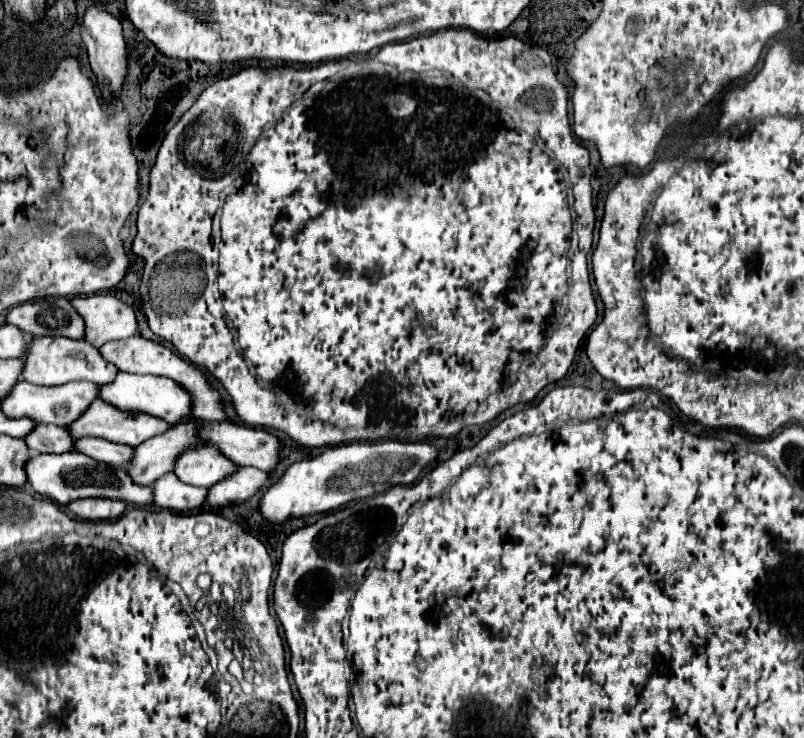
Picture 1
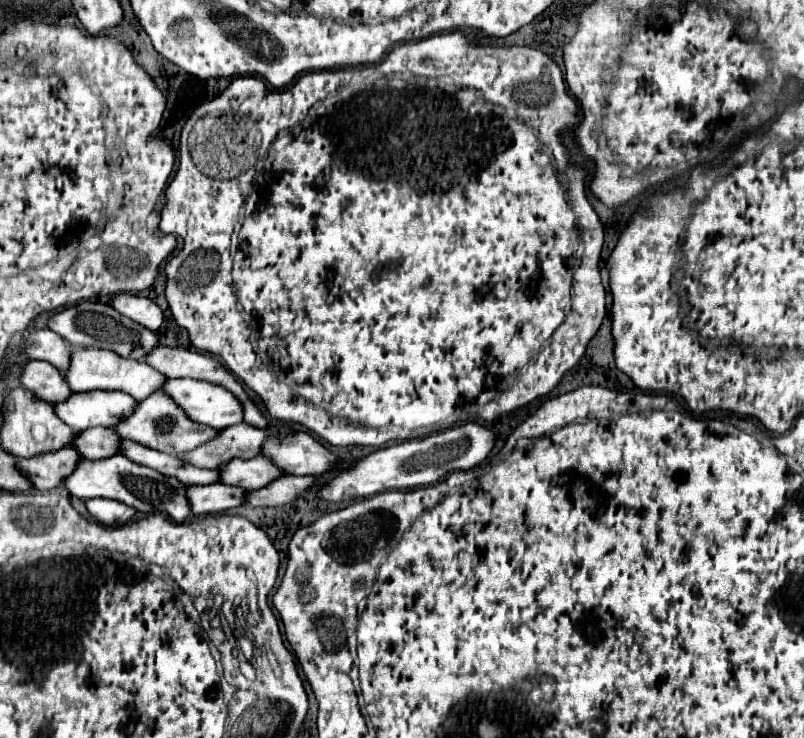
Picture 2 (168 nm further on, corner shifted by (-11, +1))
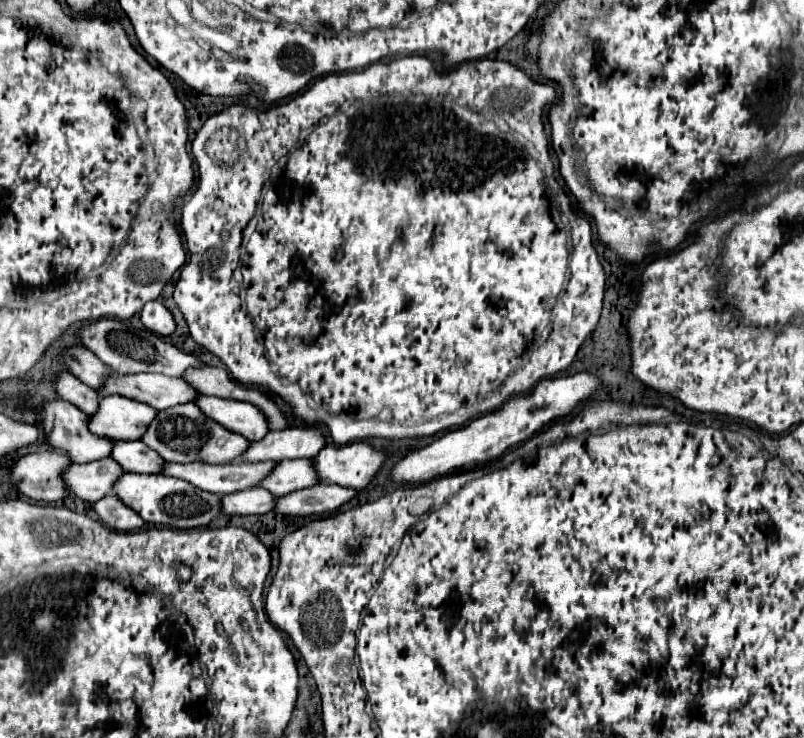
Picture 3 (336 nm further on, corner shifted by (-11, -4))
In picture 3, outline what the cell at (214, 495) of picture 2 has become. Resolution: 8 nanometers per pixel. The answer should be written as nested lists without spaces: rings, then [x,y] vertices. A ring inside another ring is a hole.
[[[250,488],[222,496],[224,514],[240,514],[240,516],[268,514],[274,510],[274,504],[276,504],[276,496],[272,492],[266,492],[264,488]]]

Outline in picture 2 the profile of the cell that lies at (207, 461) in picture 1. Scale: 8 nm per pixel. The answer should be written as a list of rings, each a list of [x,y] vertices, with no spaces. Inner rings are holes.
[[[260,455],[254,459],[230,459],[230,463],[224,463],[222,467],[218,467],[218,471],[222,483],[236,485],[246,491],[260,489],[282,475],[282,471],[274,463]]]

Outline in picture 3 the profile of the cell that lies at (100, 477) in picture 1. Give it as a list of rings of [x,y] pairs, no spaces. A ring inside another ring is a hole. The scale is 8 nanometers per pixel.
[[[124,472],[114,486],[114,494],[132,510],[136,510],[144,522],[150,524],[162,524],[168,528],[198,528],[198,526],[208,526],[214,518],[222,514],[222,500],[218,494],[204,492],[196,486],[192,486],[186,480],[172,478],[166,474],[160,476],[148,476],[148,474],[132,474]]]

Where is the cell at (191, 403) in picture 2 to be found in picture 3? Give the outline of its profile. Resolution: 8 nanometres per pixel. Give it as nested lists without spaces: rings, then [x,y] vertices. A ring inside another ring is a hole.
[[[200,396],[196,404],[202,408],[206,416],[230,428],[232,432],[246,436],[246,440],[250,442],[258,442],[262,440],[262,436],[266,436],[266,432],[270,432],[266,424],[266,416],[262,416],[262,412],[250,402],[224,400],[216,396]]]

